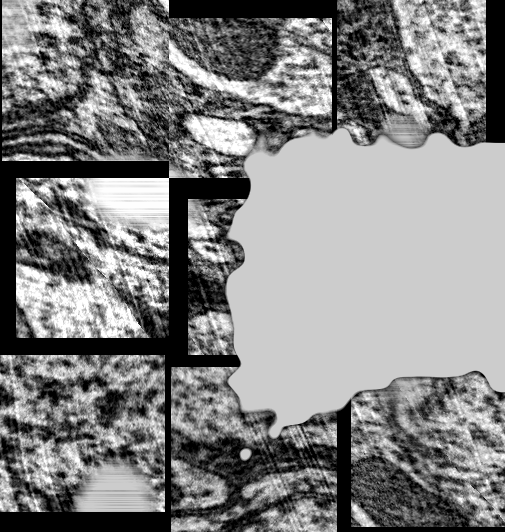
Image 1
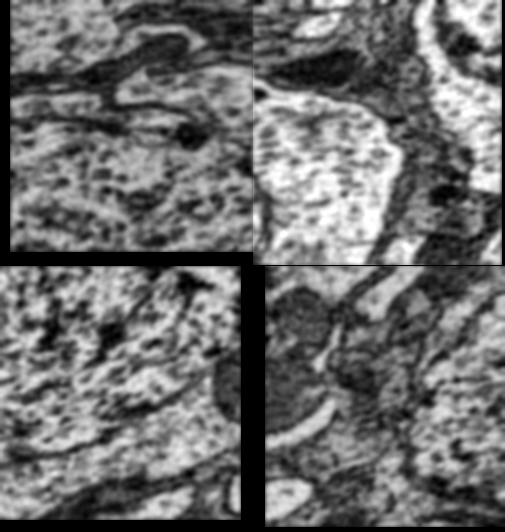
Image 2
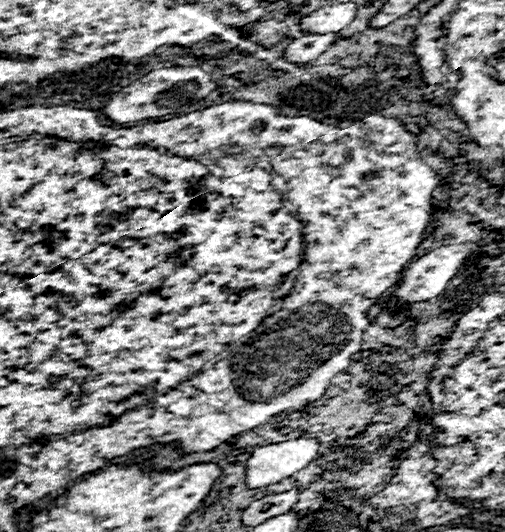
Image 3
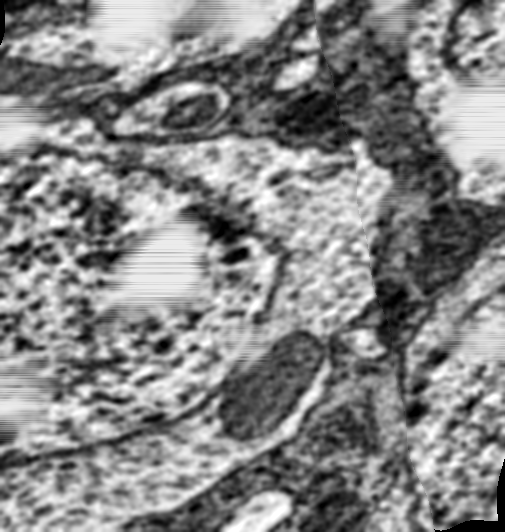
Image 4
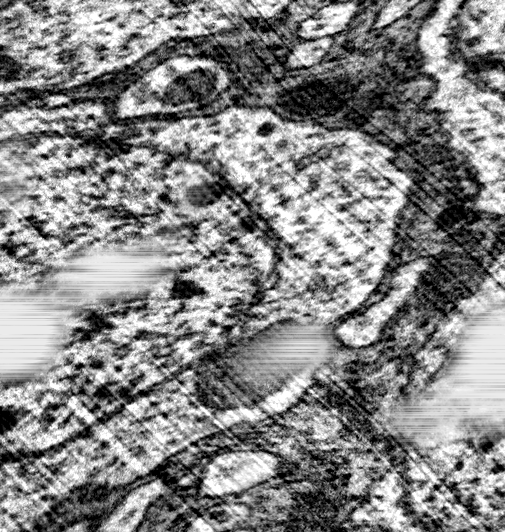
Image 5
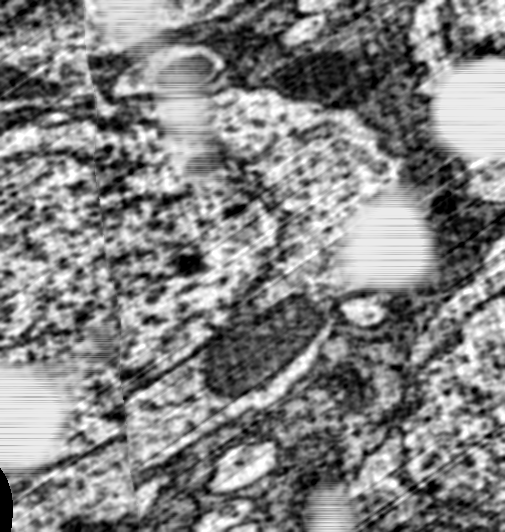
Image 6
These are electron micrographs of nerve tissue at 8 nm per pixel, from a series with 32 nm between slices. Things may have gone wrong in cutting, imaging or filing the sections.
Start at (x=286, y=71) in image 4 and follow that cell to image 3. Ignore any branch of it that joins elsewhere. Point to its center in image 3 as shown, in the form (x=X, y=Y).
(x=305, y=50)

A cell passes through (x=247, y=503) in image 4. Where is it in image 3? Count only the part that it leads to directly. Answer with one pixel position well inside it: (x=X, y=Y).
(x=272, y=464)

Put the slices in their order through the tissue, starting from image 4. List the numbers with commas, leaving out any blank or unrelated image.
4, 6, 5, 2, 1, 3

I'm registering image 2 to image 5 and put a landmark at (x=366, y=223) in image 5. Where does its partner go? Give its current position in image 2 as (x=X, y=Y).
(x=358, y=188)

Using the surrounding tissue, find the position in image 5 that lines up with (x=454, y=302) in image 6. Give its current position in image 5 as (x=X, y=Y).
(x=454, y=315)

